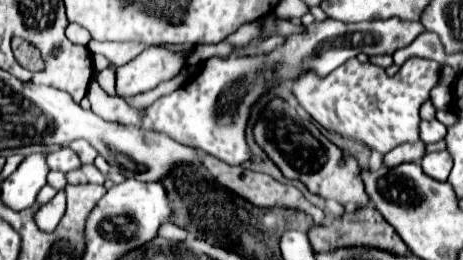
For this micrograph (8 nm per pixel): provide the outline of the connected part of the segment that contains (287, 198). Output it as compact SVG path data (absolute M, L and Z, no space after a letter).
M205 154L203 156L203 166L215 176L215 180L219 184L223 184L225 188L233 190L235 194L239 194L241 198L249 200L251 204L255 206L277 206L277 208L297 208L297 210L303 210L307 212L317 224L321 224L325 220L325 214L313 206L309 200L305 200L305 196L295 188L295 186L289 186L289 184L281 184L277 182L275 178L271 178L269 174L261 174L261 172L253 172L253 170L247 170L243 166L231 166L231 164L225 164L221 160L217 160L215 156L209 156Z

